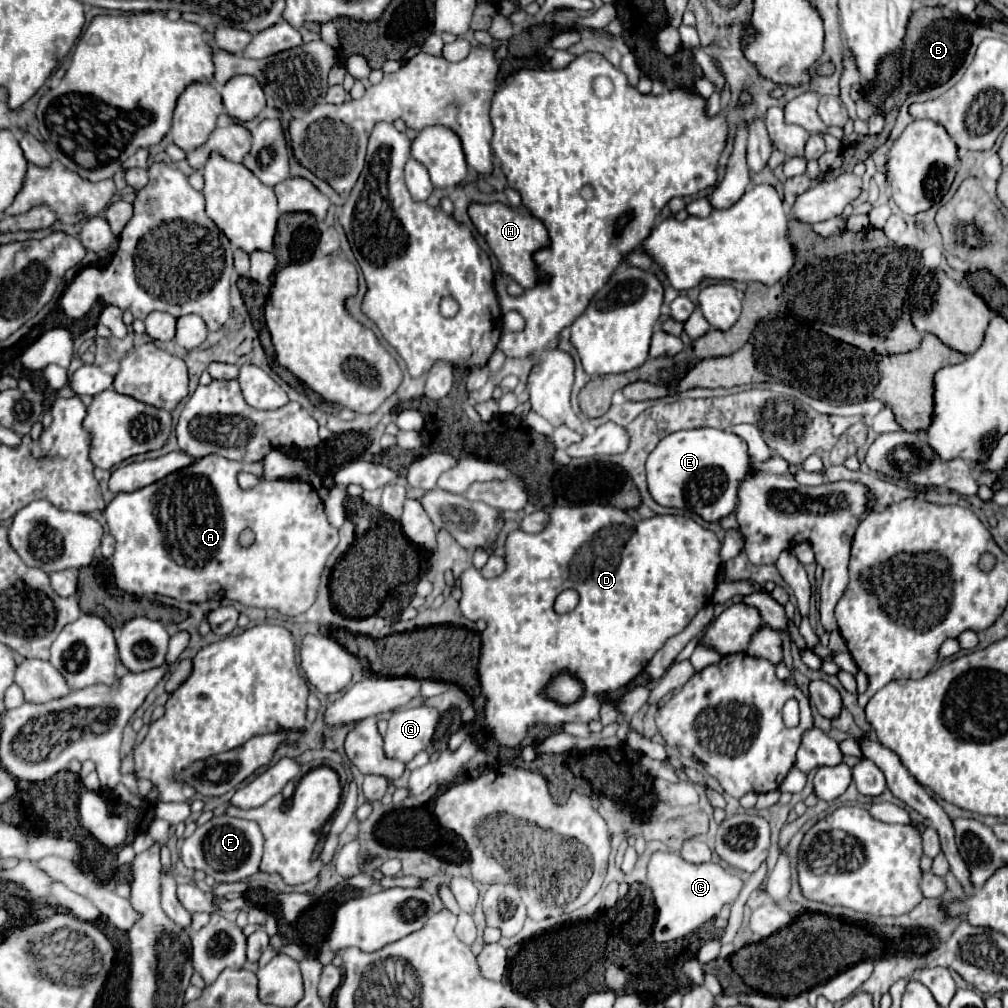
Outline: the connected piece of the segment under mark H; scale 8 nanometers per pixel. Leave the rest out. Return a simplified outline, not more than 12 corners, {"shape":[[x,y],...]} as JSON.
{"shape":[[473,201],[469,217],[503,273],[537,283],[545,225],[521,209]]}

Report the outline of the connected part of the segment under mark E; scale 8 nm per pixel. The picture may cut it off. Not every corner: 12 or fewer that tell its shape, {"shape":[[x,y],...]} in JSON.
{"shape":[[723,429],[675,431],[647,459],[659,505],[721,521],[753,459]]}

